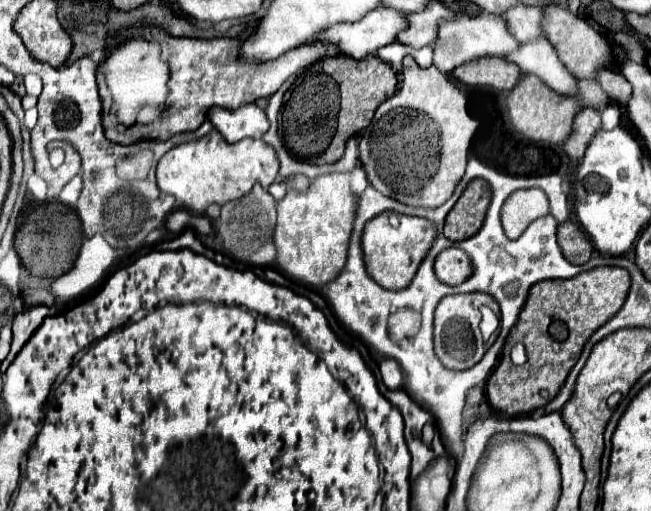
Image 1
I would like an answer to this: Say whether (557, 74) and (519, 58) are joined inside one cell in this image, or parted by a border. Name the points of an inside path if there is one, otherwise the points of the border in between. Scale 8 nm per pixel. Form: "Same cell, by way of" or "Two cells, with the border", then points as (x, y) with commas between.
Same cell, by way of (538, 63)

